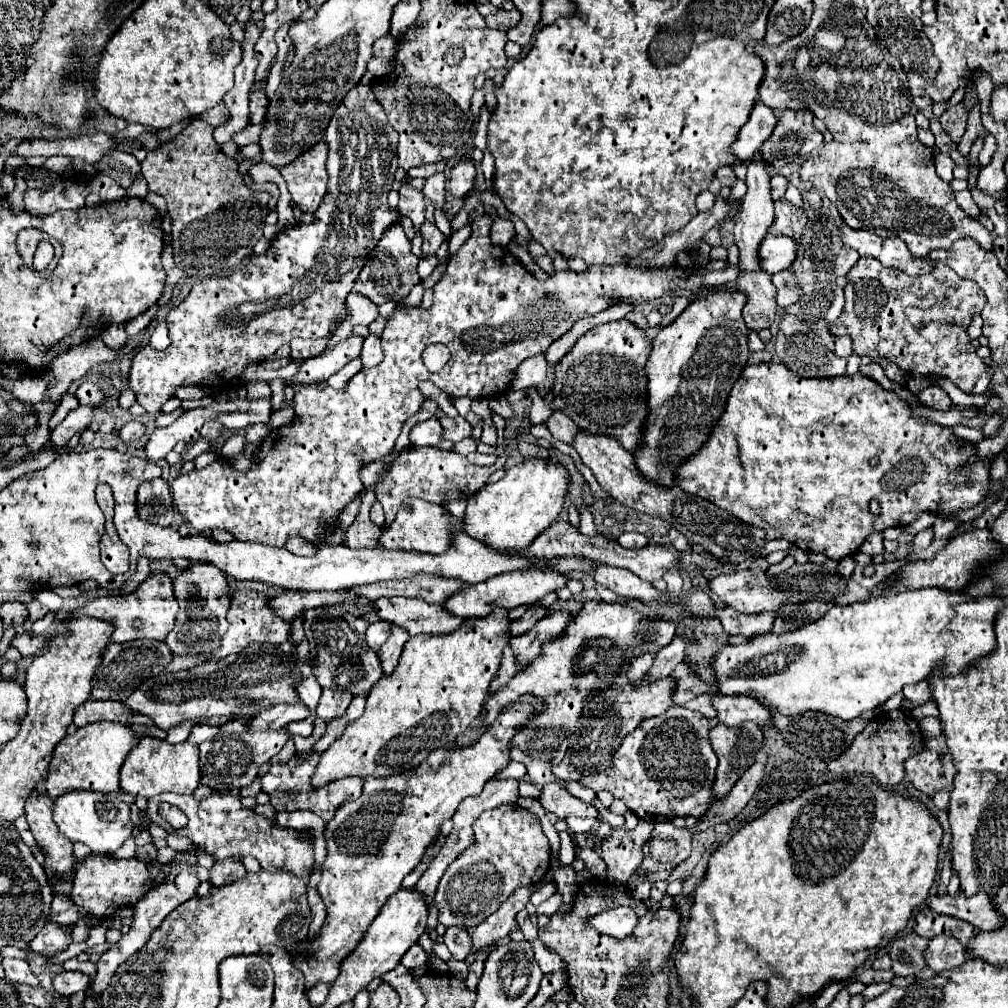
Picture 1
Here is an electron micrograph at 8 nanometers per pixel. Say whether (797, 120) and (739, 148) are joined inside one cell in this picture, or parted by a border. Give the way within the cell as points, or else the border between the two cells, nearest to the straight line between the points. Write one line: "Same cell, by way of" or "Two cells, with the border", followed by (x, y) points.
Two cells, with the border (756, 156), (764, 141), (767, 141), (772, 136), (778, 122), (778, 113)

